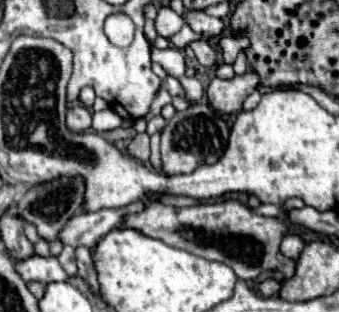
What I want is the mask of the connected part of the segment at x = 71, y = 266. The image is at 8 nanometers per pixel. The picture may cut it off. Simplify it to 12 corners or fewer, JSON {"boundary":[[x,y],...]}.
{"boundary":[[64,246],[58,256],[60,266],[68,276],[78,274],[72,246]]}

